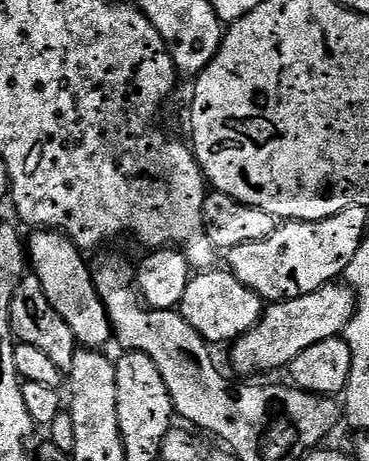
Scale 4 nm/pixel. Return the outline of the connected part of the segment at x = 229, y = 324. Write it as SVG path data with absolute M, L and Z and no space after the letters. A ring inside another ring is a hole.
M196 271L191 277L189 286L185 286L185 298L181 298L177 311L208 344L227 346L257 326L257 322L263 317L265 302L231 271L219 271Z

